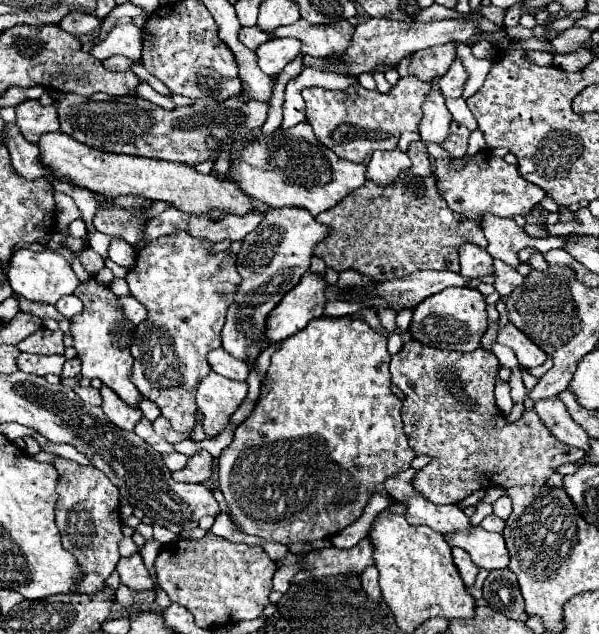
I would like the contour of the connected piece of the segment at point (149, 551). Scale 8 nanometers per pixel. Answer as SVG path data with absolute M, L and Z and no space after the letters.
M152 539L145 543L145 545L143 546L140 552L143 558L144 564L145 566L147 566L147 569L151 573L153 581L155 582L154 588L159 588L159 585L157 584L157 580L155 580L155 576L153 572L153 564L161 547L162 545L158 541L156 541L155 539Z

